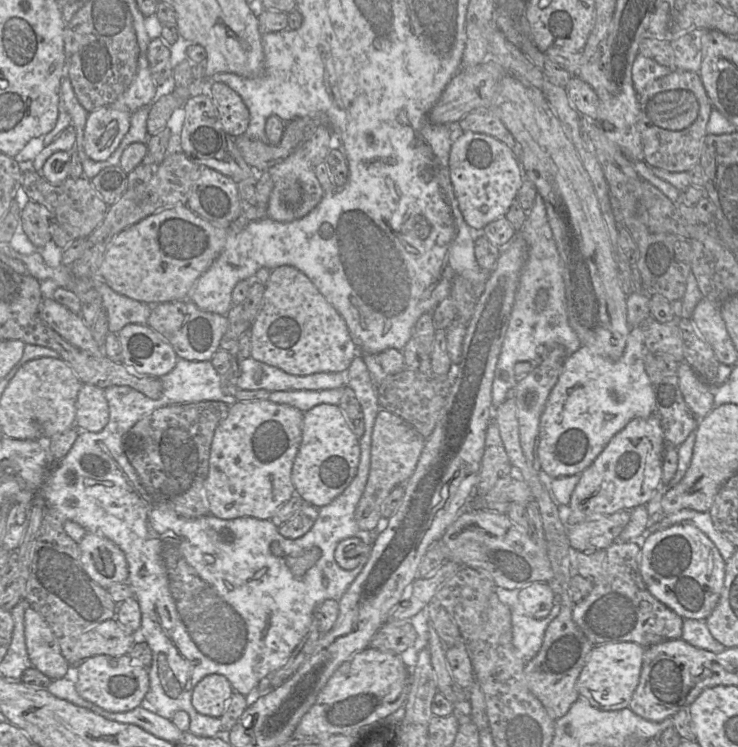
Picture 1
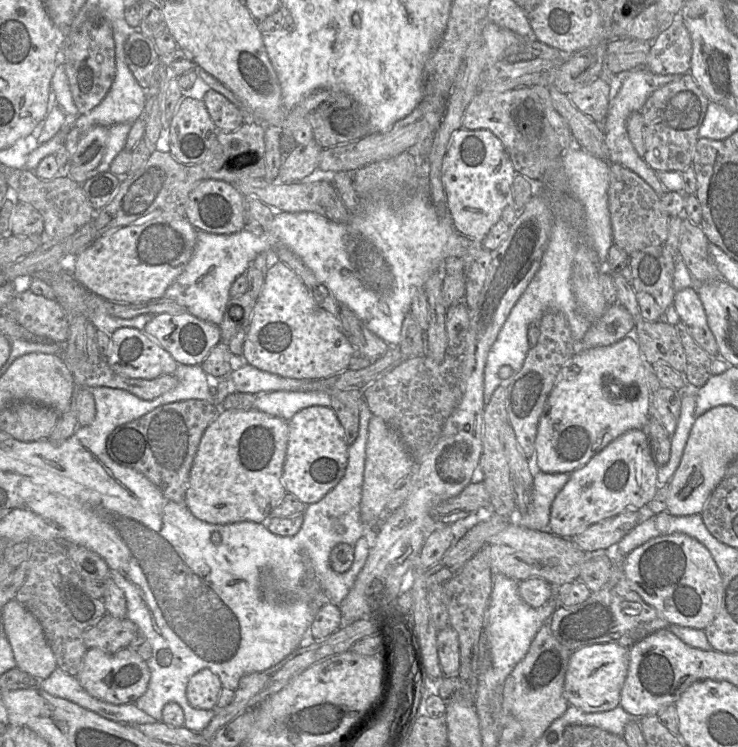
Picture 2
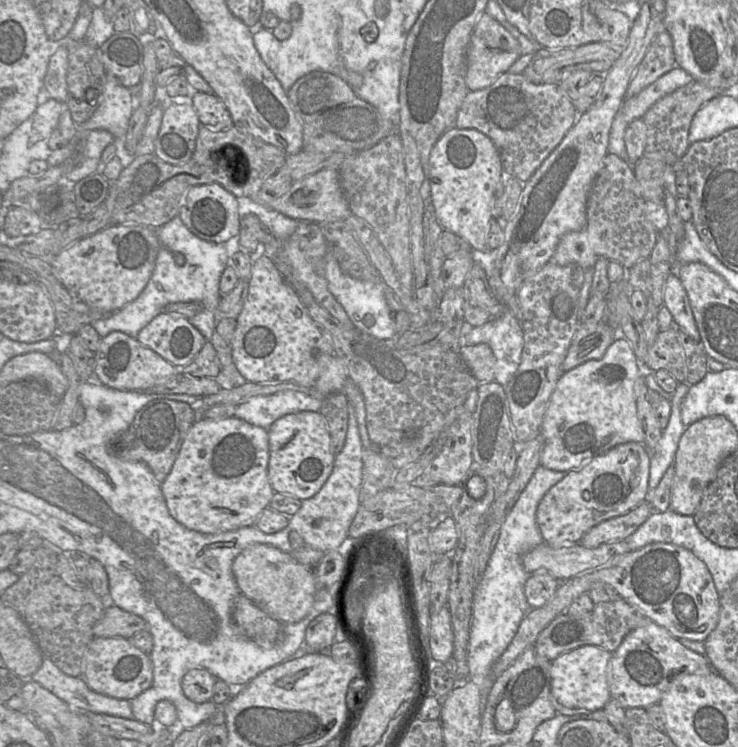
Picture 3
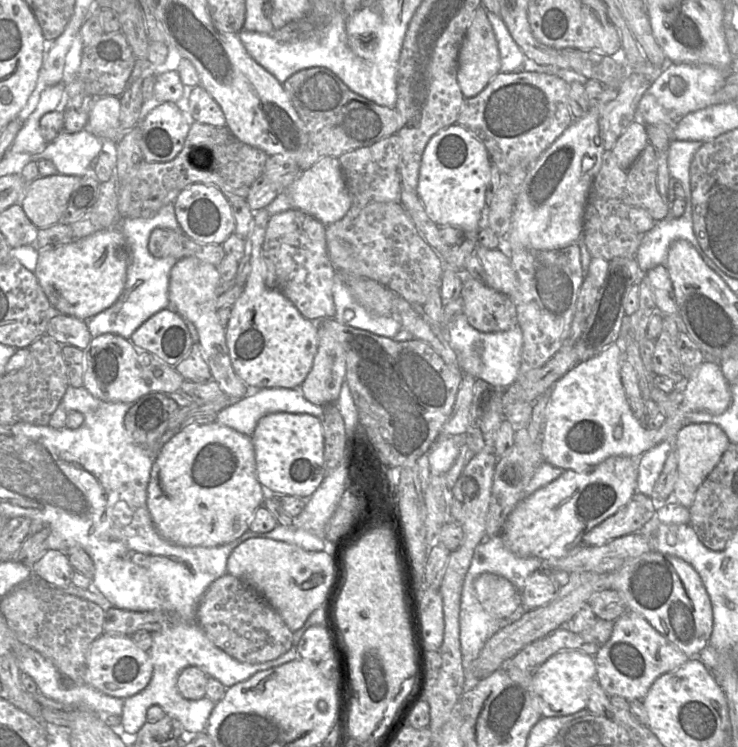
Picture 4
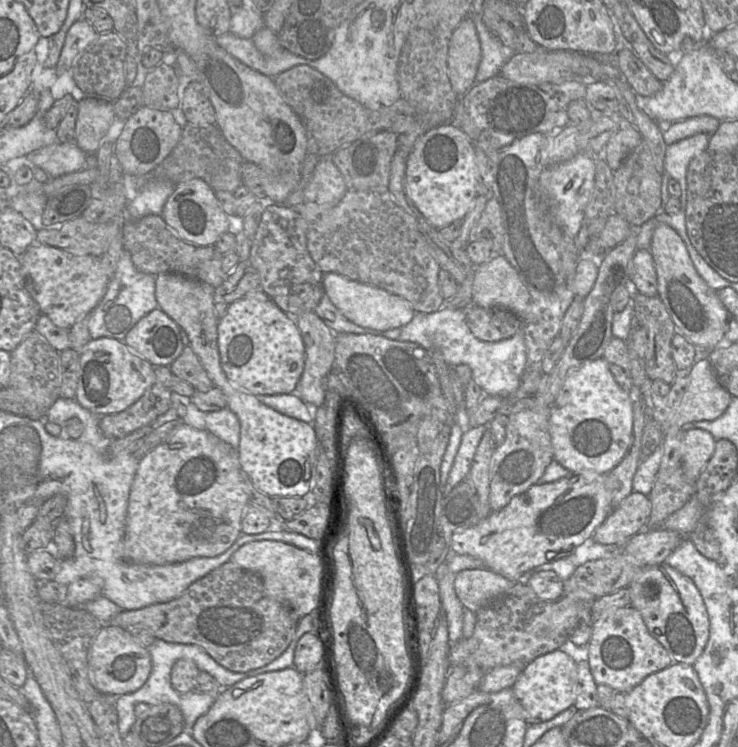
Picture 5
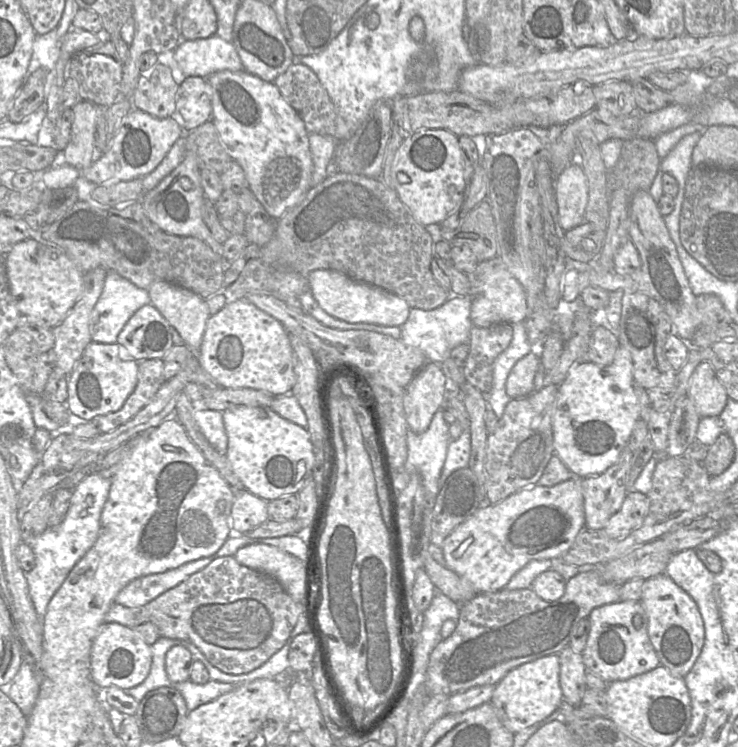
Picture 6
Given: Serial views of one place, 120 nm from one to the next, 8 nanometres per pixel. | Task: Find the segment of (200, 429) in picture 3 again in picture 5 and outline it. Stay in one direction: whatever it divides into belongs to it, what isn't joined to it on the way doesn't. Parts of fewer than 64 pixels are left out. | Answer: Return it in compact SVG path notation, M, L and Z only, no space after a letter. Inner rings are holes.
M180 422L171 435L138 462L131 484L125 532L124 559L134 563L165 565L193 557L214 557L227 550L239 537L241 522L249 504L237 449L211 432Z

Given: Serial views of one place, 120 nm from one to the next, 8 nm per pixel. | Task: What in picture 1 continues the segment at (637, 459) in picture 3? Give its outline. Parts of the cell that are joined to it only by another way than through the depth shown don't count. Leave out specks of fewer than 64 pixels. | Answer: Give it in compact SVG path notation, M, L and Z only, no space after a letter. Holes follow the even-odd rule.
M655 415L635 418L617 433L581 474L568 504L568 526L591 516L612 514L646 505L662 485L665 437Z

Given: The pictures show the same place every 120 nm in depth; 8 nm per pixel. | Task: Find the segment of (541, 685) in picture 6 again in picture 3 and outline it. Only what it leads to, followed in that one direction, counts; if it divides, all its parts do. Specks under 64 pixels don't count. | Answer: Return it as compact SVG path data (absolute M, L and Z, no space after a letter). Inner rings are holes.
M585 645L562 654L551 662L551 702L558 714L572 716L603 709L612 698L607 669L612 653L594 645Z

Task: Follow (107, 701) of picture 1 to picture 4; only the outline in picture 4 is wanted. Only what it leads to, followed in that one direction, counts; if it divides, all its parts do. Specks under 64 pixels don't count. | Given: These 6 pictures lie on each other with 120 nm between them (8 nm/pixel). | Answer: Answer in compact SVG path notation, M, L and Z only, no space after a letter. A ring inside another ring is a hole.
M103 633L88 650L86 684L122 700L142 691L150 682L153 664L149 652L141 649L130 636Z

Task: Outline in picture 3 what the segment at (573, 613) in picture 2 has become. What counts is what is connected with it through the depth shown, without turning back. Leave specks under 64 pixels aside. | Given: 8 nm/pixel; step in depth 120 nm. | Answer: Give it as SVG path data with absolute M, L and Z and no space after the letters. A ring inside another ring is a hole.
M620 598L595 604L592 611L585 615L573 616L566 612L559 614L541 631L533 646L538 655L550 661L585 645L594 645L613 653L632 630L650 621L640 609Z

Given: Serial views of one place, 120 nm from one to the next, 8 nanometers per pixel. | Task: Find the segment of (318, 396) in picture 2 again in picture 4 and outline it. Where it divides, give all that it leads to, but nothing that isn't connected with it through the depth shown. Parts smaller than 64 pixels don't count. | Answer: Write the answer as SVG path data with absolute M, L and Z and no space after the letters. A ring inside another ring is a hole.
M249 388L249 394L217 413L216 422L251 436L263 416L287 412L319 417L323 407L308 401L300 388Z

